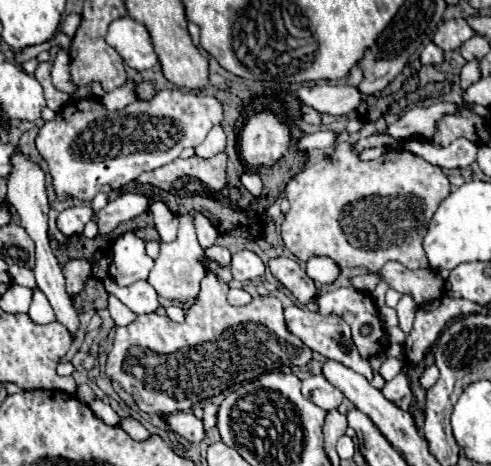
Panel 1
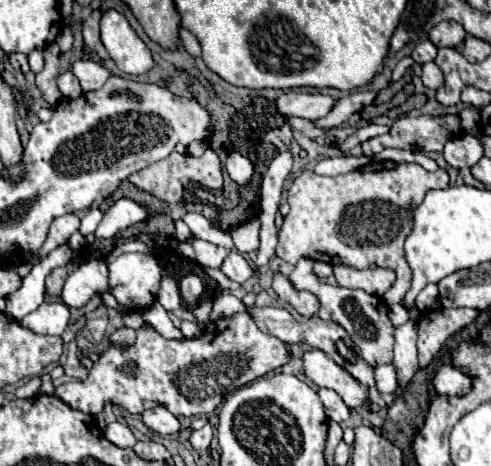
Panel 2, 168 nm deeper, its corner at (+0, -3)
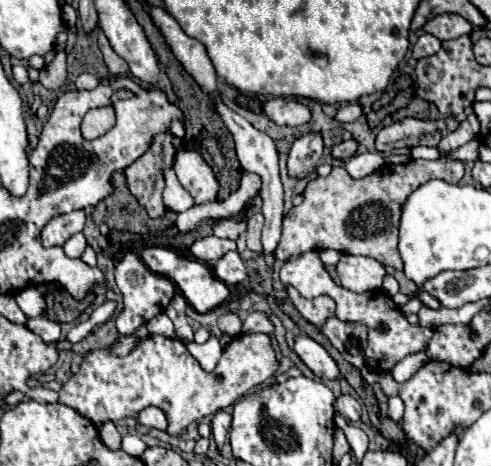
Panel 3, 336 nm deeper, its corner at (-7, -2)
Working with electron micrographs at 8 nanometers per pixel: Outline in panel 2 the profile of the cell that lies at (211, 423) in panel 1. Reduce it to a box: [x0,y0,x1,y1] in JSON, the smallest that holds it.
[189,423,213,449]

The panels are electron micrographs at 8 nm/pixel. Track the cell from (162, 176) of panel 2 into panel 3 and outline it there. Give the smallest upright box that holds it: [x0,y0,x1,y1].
[124,134,174,218]

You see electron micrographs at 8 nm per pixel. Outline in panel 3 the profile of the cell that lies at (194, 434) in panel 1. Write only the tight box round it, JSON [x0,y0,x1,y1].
[136,406,168,430]

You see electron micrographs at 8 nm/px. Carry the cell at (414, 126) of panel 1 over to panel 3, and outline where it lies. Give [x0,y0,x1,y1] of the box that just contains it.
[330,140,358,160]

